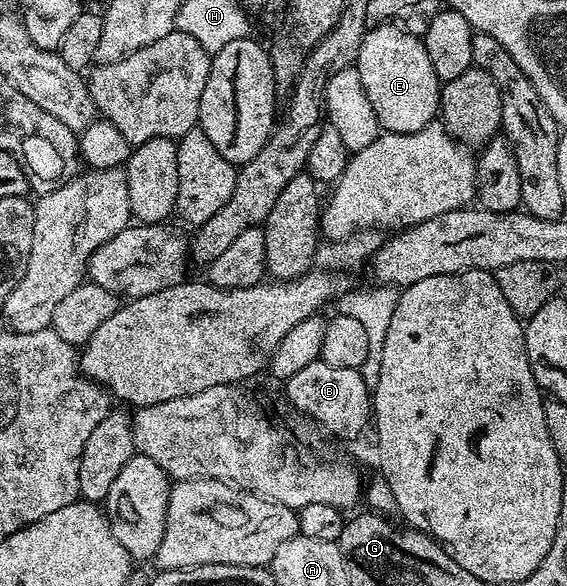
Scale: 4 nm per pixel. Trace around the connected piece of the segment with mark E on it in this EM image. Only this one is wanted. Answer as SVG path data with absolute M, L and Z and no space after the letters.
M394 26L369 27L362 38L362 50L358 50L354 66L362 78L362 90L366 90L366 98L370 98L370 106L374 106L374 114L383 131L410 134L422 130L437 119L442 82L434 74L434 66L430 66L430 54L426 54L421 37L411 36L409 32Z

